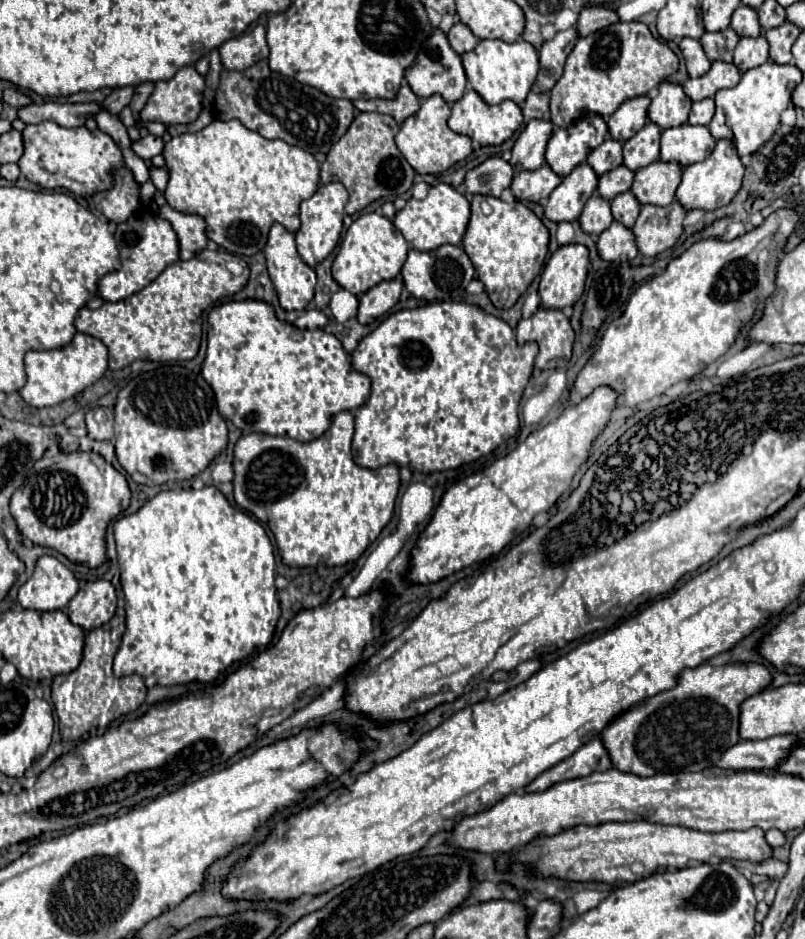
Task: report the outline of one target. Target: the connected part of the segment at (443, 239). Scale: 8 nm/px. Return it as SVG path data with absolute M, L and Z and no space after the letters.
M438 183L434 187L430 187L428 197L418 201L418 199L408 199L406 207L400 209L394 217L394 225L396 229L404 235L404 239L408 243L412 243L414 249L418 251L434 251L440 245L458 245L462 241L462 235L466 231L470 219L470 203L468 199L458 193L454 187L446 185L446 183Z

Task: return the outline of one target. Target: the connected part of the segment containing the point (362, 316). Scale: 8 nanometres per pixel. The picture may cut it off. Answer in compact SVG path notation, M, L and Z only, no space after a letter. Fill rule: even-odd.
M400 277L380 281L372 289L360 295L360 309L358 309L358 321L362 325L374 323L374 319L388 313L400 299L400 293L404 289L404 283Z

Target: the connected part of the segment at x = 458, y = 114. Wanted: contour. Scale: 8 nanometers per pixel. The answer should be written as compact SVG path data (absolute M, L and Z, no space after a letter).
M468 89L464 97L454 103L448 125L454 133L468 135L480 145L502 145L522 125L522 109L514 101L502 101L500 105L488 105L474 89Z

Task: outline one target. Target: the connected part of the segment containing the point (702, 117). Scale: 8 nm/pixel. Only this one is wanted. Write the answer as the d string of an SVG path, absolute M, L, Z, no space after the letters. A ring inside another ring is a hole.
M704 99L704 101L696 101L692 105L692 111L690 111L690 119L688 123L690 125L708 125L714 117L714 111L716 111L716 105L714 105L714 99Z

